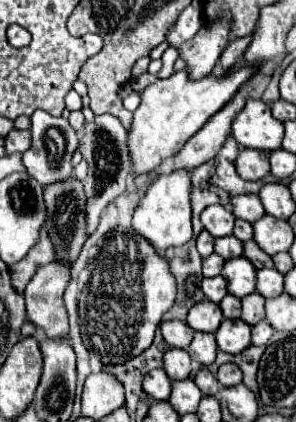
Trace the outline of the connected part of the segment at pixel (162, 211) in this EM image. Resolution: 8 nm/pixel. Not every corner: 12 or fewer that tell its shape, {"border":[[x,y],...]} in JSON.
{"border":[[189,171],[151,183],[133,231],[157,253],[191,239]]}

